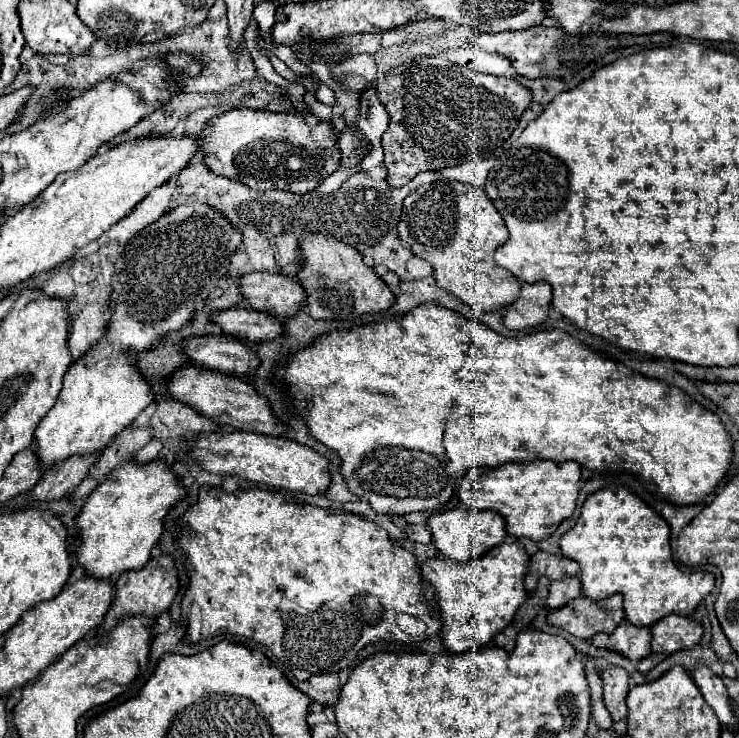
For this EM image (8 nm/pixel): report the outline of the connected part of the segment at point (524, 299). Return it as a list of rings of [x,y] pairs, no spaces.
[[[548,283],[522,285],[520,297],[506,307],[504,325],[512,331],[522,331],[526,327],[542,325],[548,319],[552,303],[552,287]]]

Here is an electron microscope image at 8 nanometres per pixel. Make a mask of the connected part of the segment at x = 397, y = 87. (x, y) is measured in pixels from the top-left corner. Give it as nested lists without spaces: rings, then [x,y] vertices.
[[[418,57],[406,65],[404,73],[392,71],[382,83],[376,83],[376,91],[390,115],[390,127],[384,133],[382,149],[384,165],[388,169],[388,183],[392,187],[406,185],[422,171],[436,171],[470,159],[490,157],[512,135],[518,119],[532,101],[530,89],[508,77],[494,75],[494,83],[452,83],[452,69],[448,69],[448,65],[440,67],[438,57]]]

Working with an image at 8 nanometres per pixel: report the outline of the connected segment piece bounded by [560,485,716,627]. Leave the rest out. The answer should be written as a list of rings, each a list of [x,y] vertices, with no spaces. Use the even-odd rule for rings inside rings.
[[[622,485],[592,493],[586,499],[576,525],[560,539],[560,549],[564,557],[580,565],[578,577],[582,583],[582,593],[592,601],[600,601],[614,593],[622,593],[626,619],[636,627],[650,627],[658,619],[670,613],[680,613],[682,617],[690,617],[700,605],[700,601],[712,593],[714,581],[716,581],[714,575],[708,571],[684,573],[676,567],[676,563],[672,561],[672,551],[670,551],[668,523],[662,517],[658,517],[658,513],[650,509],[640,497],[636,497]]]

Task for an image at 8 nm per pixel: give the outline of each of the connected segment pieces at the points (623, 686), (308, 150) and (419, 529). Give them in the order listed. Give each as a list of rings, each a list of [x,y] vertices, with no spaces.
[[[610,667],[602,673],[604,681],[604,705],[612,715],[612,721],[622,721],[628,715],[626,695],[630,691],[630,677],[620,667]]]
[[[232,109],[214,117],[206,125],[206,137],[202,141],[204,161],[216,175],[238,179],[240,183],[252,189],[286,189],[292,193],[310,193],[314,191],[322,179],[330,177],[342,159],[338,147],[338,133],[334,133],[334,125],[320,121],[312,113],[274,113],[264,109]]]
[[[410,525],[410,527],[406,529],[406,537],[408,537],[410,541],[414,541],[414,543],[424,543],[424,545],[428,545],[428,543],[432,541],[430,531],[428,531],[426,527],[422,527],[422,525]]]

